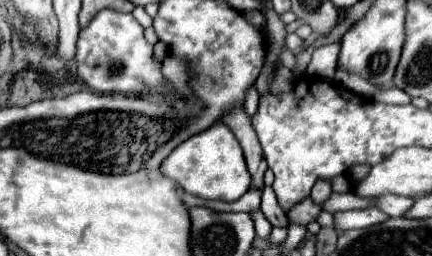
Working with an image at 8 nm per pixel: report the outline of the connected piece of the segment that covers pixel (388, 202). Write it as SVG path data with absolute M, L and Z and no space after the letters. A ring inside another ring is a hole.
M387 194L377 200L377 208L389 216L405 216L413 204L415 204L413 198L403 198L403 196L395 196L395 194Z

